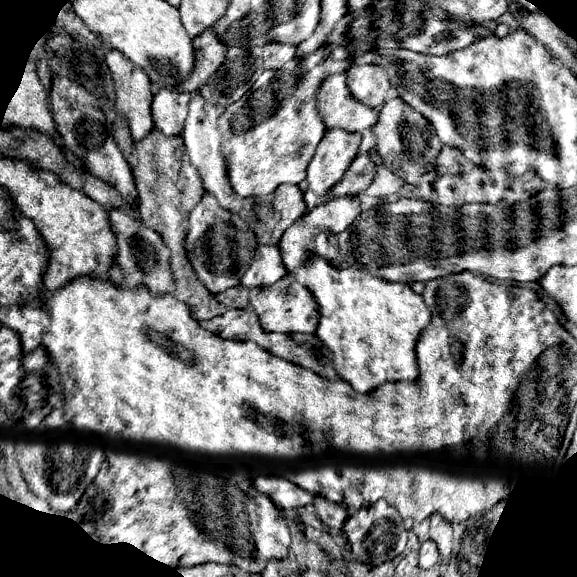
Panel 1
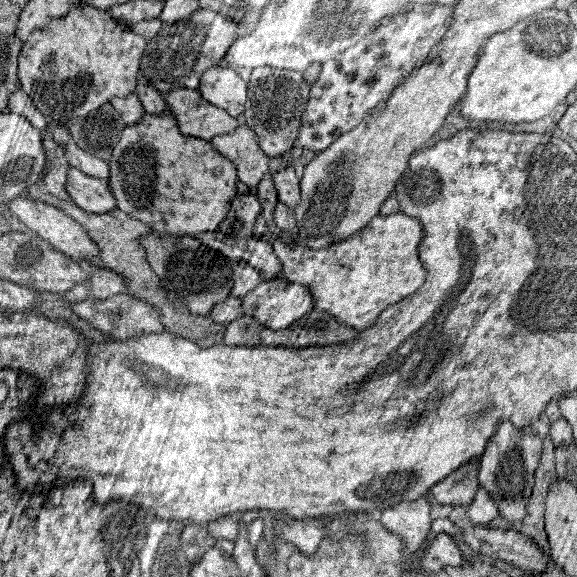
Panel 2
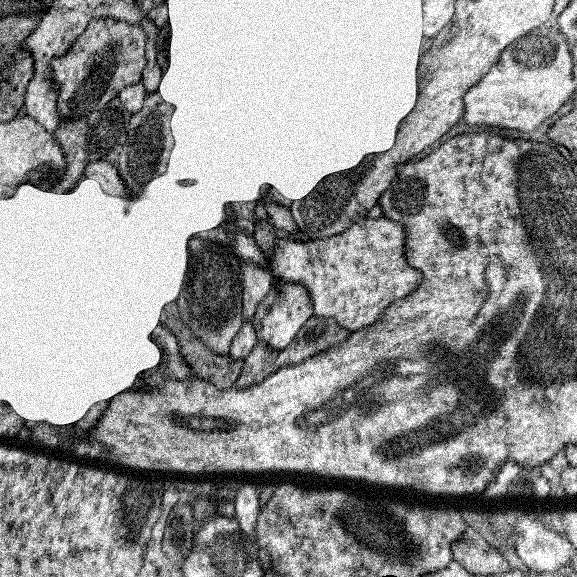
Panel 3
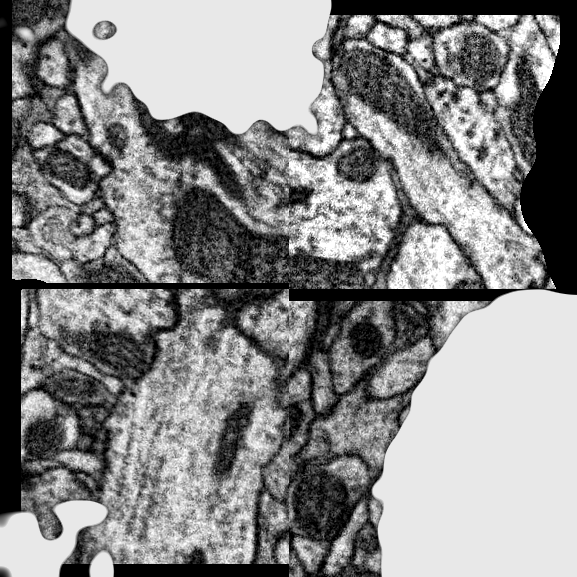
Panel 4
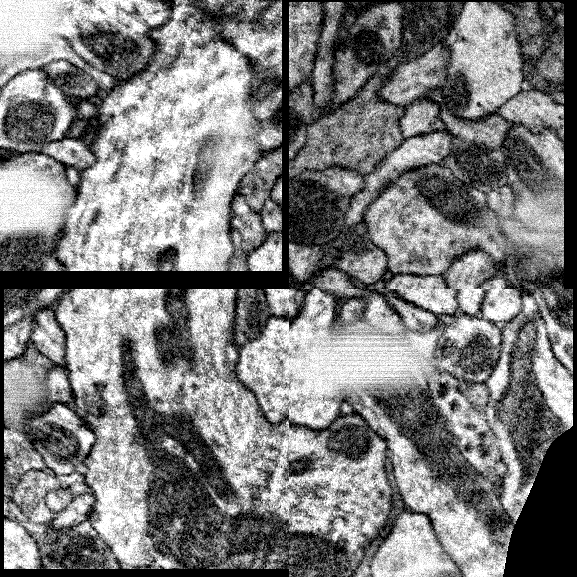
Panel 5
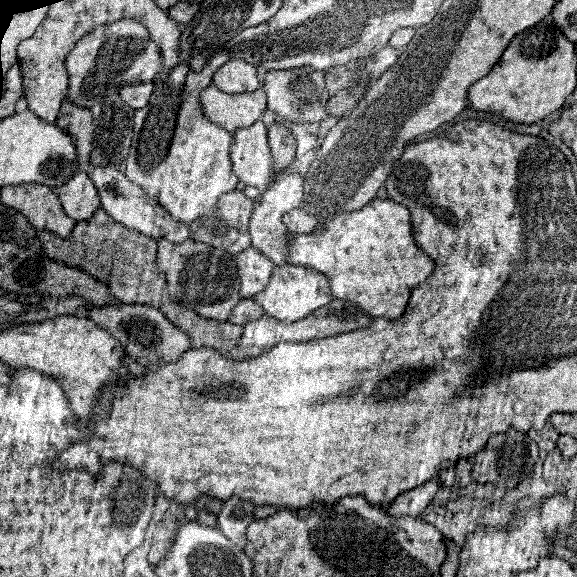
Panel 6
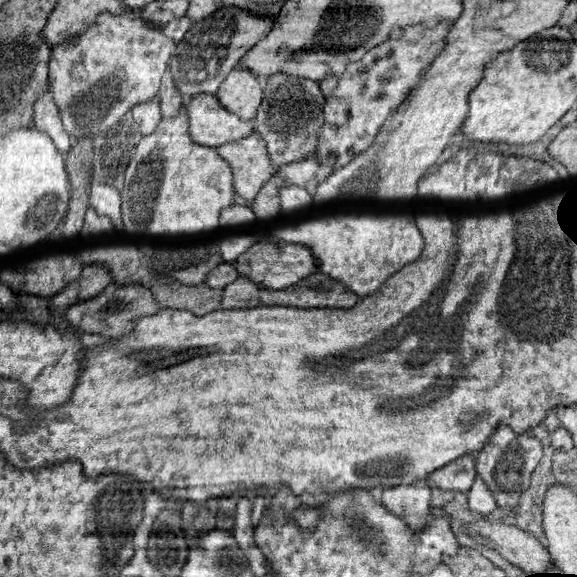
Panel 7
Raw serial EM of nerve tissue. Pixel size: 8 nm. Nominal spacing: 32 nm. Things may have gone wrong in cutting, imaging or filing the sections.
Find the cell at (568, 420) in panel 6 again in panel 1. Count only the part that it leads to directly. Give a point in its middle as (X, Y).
(439, 531)

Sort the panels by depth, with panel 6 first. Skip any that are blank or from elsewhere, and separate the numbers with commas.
6, 1, 5, 3, 4, 7, 2

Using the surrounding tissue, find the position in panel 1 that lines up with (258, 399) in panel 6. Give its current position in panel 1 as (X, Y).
(202, 376)

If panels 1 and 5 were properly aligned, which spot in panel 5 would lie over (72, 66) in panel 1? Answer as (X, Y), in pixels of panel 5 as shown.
(417, 14)

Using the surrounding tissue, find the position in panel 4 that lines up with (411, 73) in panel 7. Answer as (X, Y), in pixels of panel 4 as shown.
(481, 177)

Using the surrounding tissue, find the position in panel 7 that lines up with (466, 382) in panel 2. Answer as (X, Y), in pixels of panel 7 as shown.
(464, 381)

